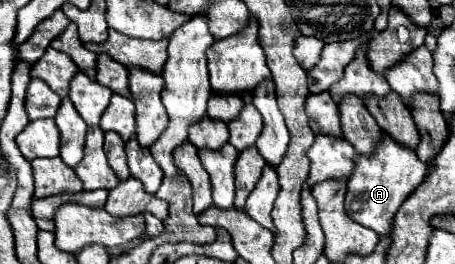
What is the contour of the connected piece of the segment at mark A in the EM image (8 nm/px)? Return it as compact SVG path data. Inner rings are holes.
M386 137L386 141L382 141L374 157L360 155L356 161L354 173L348 181L348 193L346 193L348 217L376 231L380 237L388 237L392 233L392 221L396 211L406 201L406 197L424 181L426 171L428 165L418 161L414 151L402 149L402 145L394 145L394 141Z

